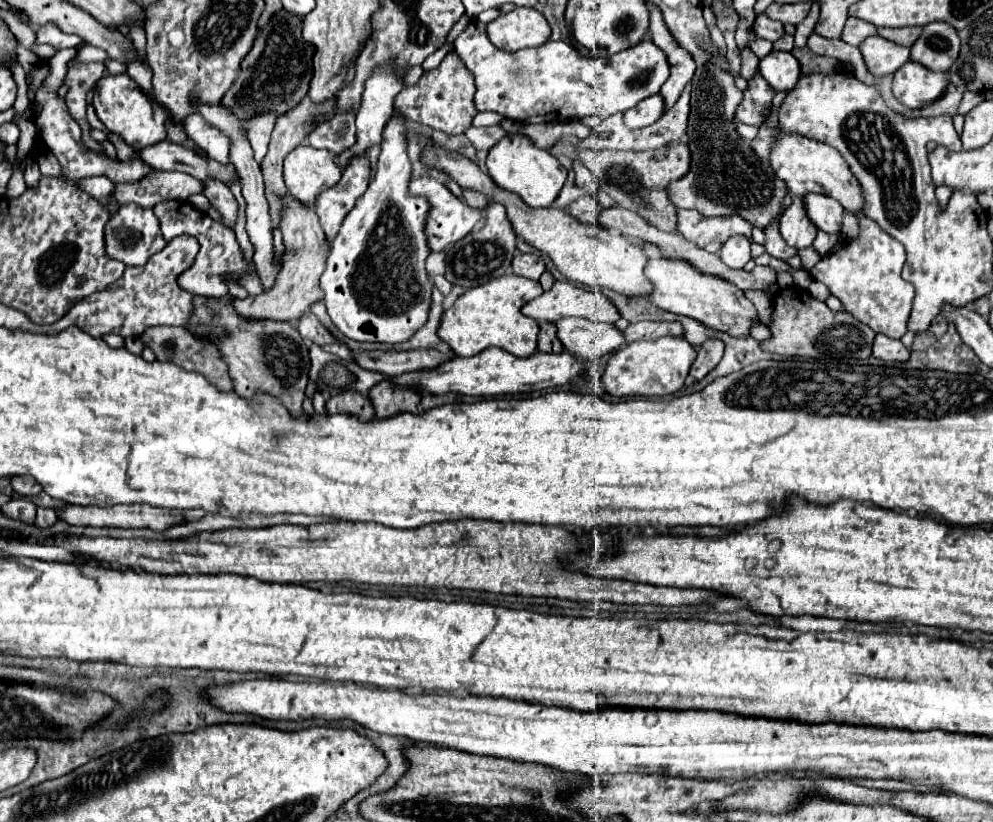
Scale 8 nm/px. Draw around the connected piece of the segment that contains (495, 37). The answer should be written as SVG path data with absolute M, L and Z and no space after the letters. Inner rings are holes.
M517 7L487 23L487 35L495 47L503 51L519 51L543 45L551 35L551 27L537 9Z

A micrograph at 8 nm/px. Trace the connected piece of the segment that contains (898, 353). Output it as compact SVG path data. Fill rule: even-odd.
M877 335L873 341L873 357L883 359L883 361L905 361L909 359L909 349L899 339Z

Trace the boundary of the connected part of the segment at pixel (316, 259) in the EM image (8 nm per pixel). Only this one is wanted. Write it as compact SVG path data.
M285 195L285 203L289 203L289 207L285 207L285 215L281 215L281 227L279 227L283 233L285 247L287 247L283 267L281 267L275 287L271 287L271 291L265 291L263 295L257 295L257 297L239 299L237 303L233 303L235 309L243 317L293 321L293 319L299 319L309 309L311 303L323 299L323 291L319 287L319 277L325 271L325 259L329 253L323 229L319 225L319 219L317 219L313 207L293 199L289 195Z

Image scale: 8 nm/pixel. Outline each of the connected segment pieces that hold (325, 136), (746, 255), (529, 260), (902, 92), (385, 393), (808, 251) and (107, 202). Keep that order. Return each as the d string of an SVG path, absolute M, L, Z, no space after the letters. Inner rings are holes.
M333 115L333 119L321 121L309 133L309 143L335 155L349 149L355 143L355 115Z
M735 235L721 247L719 257L727 267L743 269L743 265L751 259L751 239L745 239L743 235Z
M533 253L517 255L513 259L513 273L537 281L545 273L545 261L539 255L533 255Z
M907 61L893 75L893 95L905 107L919 109L939 99L947 83L947 73L935 73L917 61Z
M383 379L369 391L369 399L373 401L377 417L391 417L401 411L419 413L417 405L421 401L421 391L407 391L407 387L393 387L389 379Z
M805 247L805 249L799 249L799 257L803 261L803 267L809 271L817 261L821 261L821 255L815 247Z
M89 177L89 179L81 179L79 181L79 187L87 192L89 195L93 195L99 203L105 205L105 209L115 215L117 209L121 207L115 197L113 197L113 191L115 191L115 185L107 179L107 177Z

